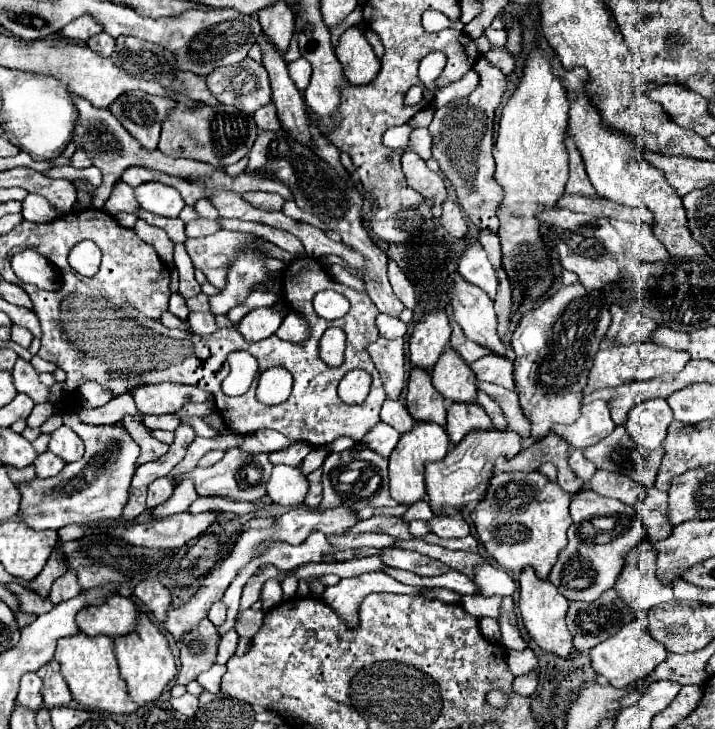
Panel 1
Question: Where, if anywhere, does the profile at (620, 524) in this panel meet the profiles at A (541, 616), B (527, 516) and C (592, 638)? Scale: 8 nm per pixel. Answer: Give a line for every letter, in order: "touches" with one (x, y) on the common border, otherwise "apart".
A: touches (558, 590)
B: touches (567, 538)
C: touches (595, 599)

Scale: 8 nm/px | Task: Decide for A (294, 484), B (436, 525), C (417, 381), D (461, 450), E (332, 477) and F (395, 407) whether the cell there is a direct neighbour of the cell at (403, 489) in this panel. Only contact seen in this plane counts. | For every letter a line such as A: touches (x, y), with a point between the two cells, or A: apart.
A: apart
B: apart
C: touches (431, 422)
D: touches (427, 463)
E: touches (389, 483)
F: touches (408, 431)

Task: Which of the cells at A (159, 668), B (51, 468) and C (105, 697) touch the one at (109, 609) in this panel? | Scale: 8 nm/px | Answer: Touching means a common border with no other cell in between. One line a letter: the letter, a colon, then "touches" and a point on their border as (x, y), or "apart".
A: touches (131, 631)
B: apart
C: touches (96, 635)

